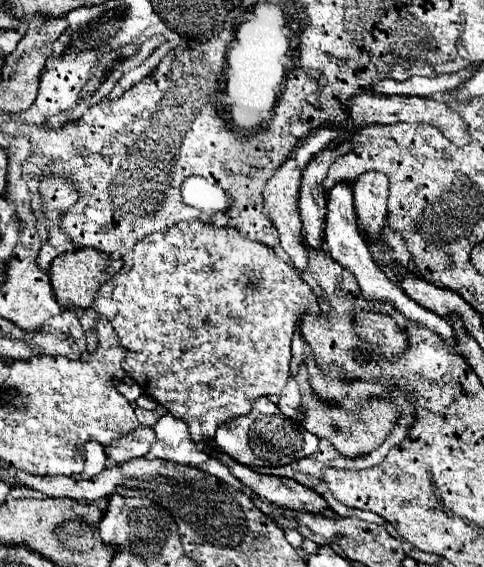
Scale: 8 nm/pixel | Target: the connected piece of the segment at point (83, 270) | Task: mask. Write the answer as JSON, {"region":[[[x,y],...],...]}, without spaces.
{"region":[[[79,248],[67,254],[61,254],[53,260],[51,268],[49,268],[49,276],[51,276],[51,286],[53,292],[57,296],[57,302],[63,308],[89,308],[95,300],[97,290],[109,280],[113,278],[115,272],[119,272],[123,268],[123,260],[121,258],[109,258],[109,254],[93,250],[93,248]]]}

